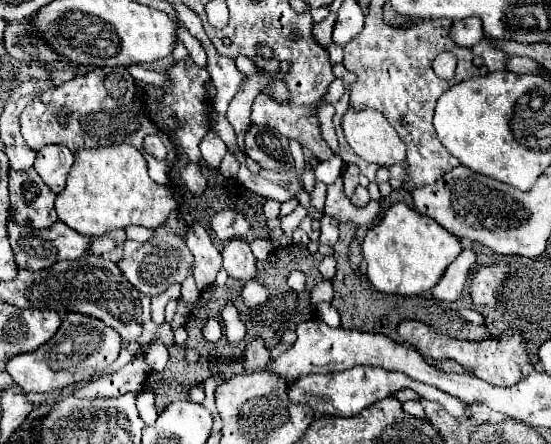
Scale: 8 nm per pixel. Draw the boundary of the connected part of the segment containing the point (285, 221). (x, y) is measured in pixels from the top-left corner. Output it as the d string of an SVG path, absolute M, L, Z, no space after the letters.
M298 206L293 212L281 218L280 226L283 231L283 236L286 237L282 237L279 240L278 249L283 249L290 245L287 243L291 241L294 230L307 215L307 210L303 206Z

